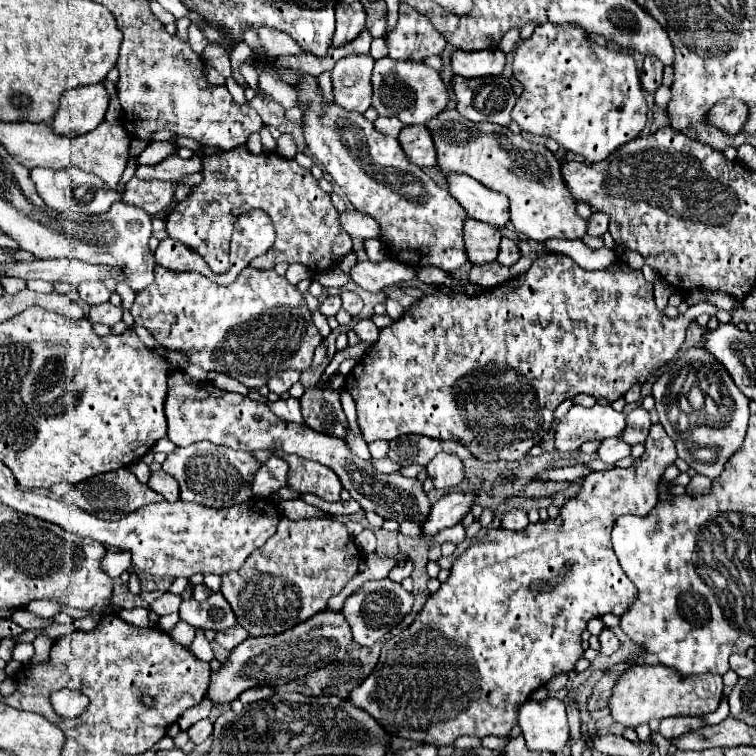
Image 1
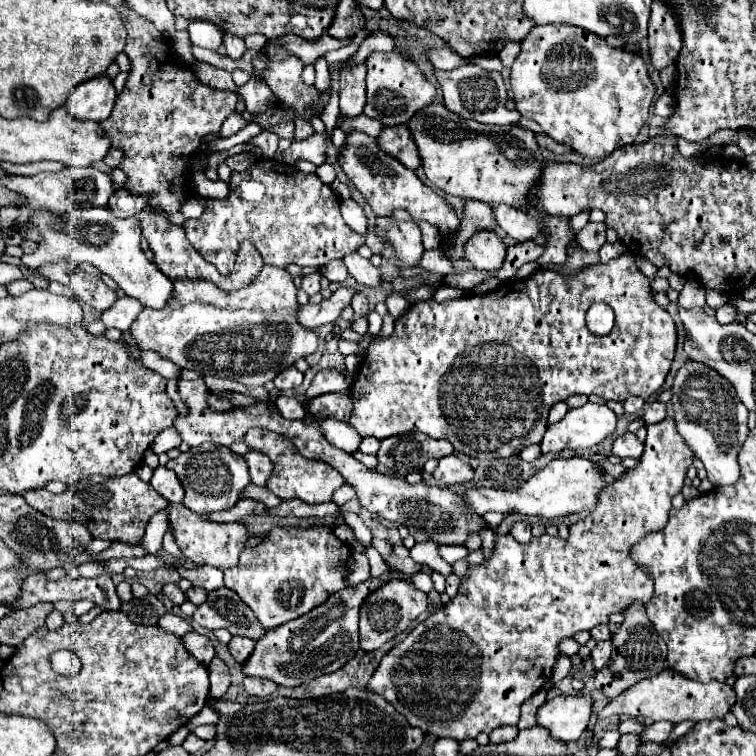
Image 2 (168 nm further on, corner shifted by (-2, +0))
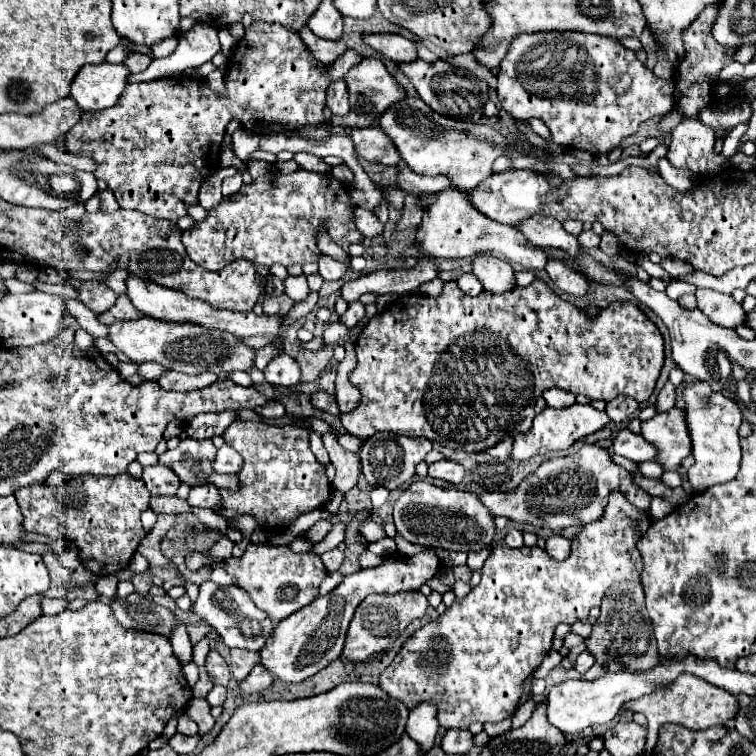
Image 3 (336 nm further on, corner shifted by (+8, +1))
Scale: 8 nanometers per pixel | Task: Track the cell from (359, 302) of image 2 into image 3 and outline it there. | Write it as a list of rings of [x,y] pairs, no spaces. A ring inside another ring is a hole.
[[[354,301],[348,305],[346,313],[340,317],[340,321],[346,325],[346,327],[354,327],[358,325],[360,321],[364,319],[364,305],[360,301]]]

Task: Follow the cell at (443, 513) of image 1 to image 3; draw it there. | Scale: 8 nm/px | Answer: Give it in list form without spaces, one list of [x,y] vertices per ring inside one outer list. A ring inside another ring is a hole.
[[[584,445],[572,455],[546,459],[512,491],[484,491],[480,495],[480,501],[492,515],[504,515],[510,521],[530,523],[534,527],[564,529],[570,525],[588,525],[600,519],[608,503],[608,493],[614,489],[622,491],[640,511],[646,511],[650,507],[652,497],[632,483],[626,469],[610,461],[606,449],[596,445]]]

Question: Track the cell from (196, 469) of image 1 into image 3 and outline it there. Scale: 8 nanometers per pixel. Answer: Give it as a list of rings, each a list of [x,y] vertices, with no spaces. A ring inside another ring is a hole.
[[[184,439],[172,451],[160,455],[160,463],[170,467],[178,479],[190,487],[202,487],[208,483],[208,477],[214,475],[214,453],[216,447],[210,439],[194,441]]]

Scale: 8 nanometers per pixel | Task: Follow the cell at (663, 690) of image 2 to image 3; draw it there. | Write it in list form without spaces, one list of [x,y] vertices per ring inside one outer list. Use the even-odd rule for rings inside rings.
[[[684,673],[678,677],[678,681],[672,681],[670,685],[656,689],[654,693],[642,695],[630,703],[624,705],[624,709],[632,713],[644,713],[648,719],[648,734],[644,747],[646,754],[651,754],[658,741],[659,729],[664,723],[676,723],[688,729],[706,729],[712,725],[724,725],[728,719],[732,719],[738,711],[738,699],[732,693],[726,693],[724,689],[718,689],[716,685],[710,685],[708,681],[702,681],[700,677]]]

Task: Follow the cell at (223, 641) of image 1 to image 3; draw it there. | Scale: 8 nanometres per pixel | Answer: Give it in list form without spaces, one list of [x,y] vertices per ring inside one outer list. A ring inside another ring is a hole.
[[[230,649],[230,669],[236,679],[244,679],[250,669],[258,663],[258,653],[250,653],[246,649]]]

